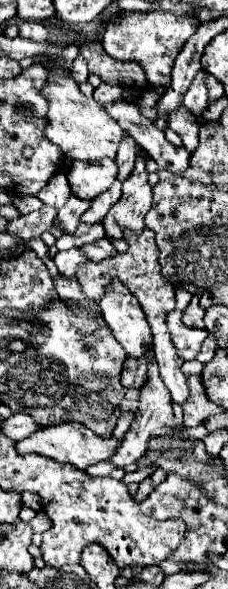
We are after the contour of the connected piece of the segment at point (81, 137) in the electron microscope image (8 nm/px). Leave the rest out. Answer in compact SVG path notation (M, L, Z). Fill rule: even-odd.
M49 72L45 88L41 88L41 96L49 100L49 110L45 114L45 136L53 144L57 144L65 156L69 156L71 160L99 162L103 158L113 158L117 154L117 146L123 136L121 126L117 124L117 120L107 116L107 112L101 108L101 104L93 100L93 96L81 94L77 82L71 76Z

